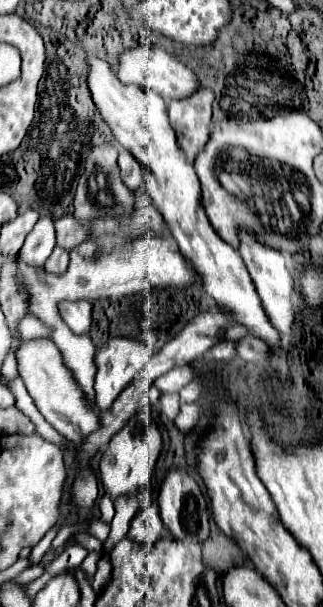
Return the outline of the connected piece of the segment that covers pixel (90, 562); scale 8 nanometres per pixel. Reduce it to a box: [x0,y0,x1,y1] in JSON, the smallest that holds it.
[81,551,103,577]

